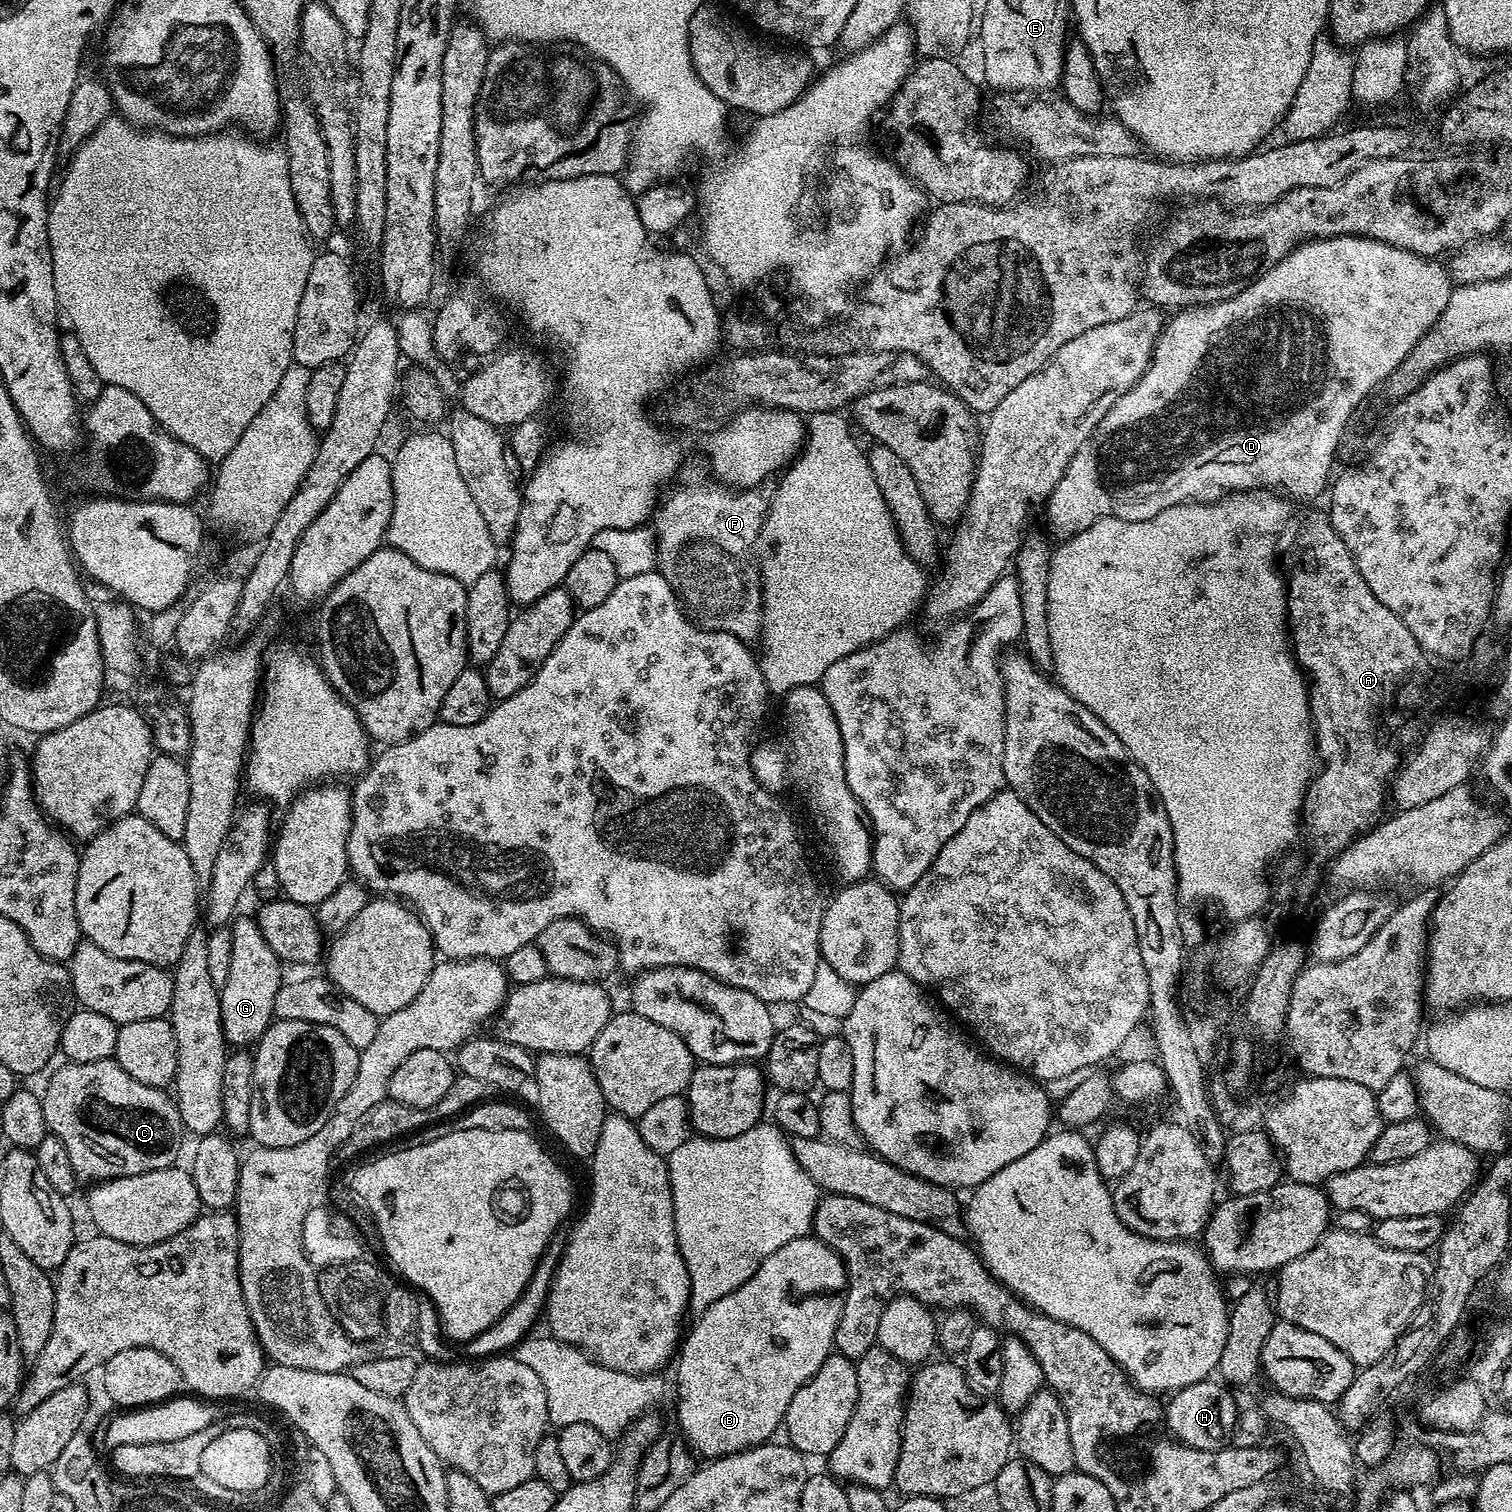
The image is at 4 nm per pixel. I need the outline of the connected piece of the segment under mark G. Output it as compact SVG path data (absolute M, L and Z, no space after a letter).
M237 915L231 925L234 938L233 957L230 960L231 980L219 985L220 1013L225 1041L232 1046L252 1046L274 1019L274 997L282 983L282 961L262 936L257 921L250 915Z

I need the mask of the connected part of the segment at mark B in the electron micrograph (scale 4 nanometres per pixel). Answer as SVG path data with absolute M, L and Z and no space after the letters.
M809 1234L786 1242L786 1246L782 1246L782 1250L774 1250L774 1254L770 1254L770 1258L766 1258L762 1262L762 1266L758 1266L755 1274L746 1282L742 1282L742 1286L738 1286L738 1290L718 1298L718 1302L714 1302L705 1312L699 1313L695 1317L696 1325L693 1326L692 1333L689 1336L687 1333L679 1345L674 1368L676 1364L676 1420L680 1423L679 1431L697 1457L729 1456L759 1444L769 1443L775 1437L772 1435L781 1431L784 1415L790 1406L790 1398L794 1398L794 1394L798 1394L801 1386L810 1378L814 1378L818 1366L822 1366L822 1362L826 1362L826 1358L833 1355L836 1327L842 1314L847 1286L848 1275L844 1273L844 1262L839 1254L829 1244L823 1244L816 1239L815 1235Z

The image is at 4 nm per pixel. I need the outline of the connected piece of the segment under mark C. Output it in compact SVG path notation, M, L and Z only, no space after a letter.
M115 1059L102 1062L71 1062L63 1065L48 1080L42 1091L44 1117L48 1131L59 1138L62 1146L70 1150L70 1166L74 1166L81 1181L99 1182L134 1174L146 1174L150 1170L173 1167L180 1156L180 1135L186 1129L176 1109L176 1101L165 1089L146 1086L130 1078Z

